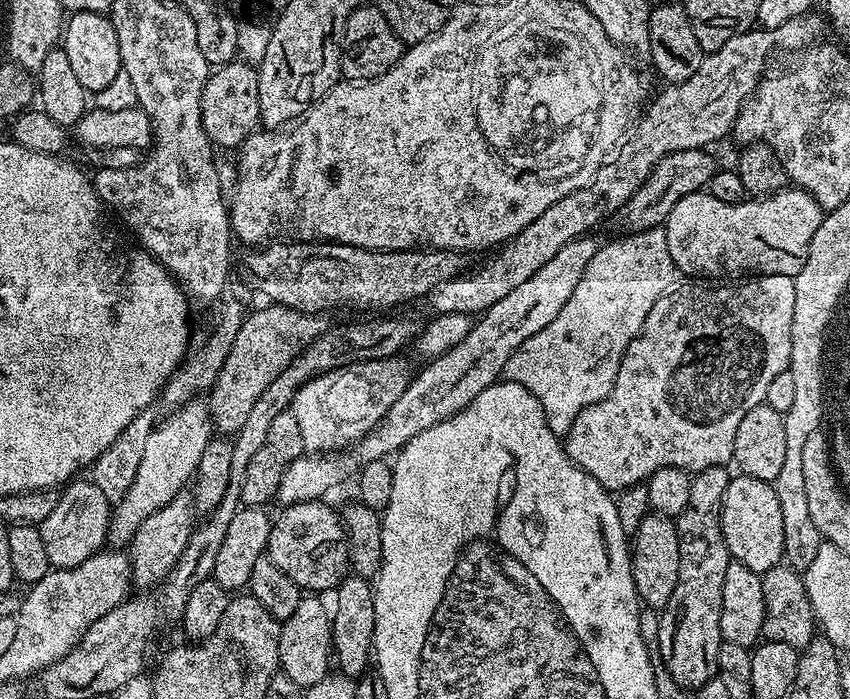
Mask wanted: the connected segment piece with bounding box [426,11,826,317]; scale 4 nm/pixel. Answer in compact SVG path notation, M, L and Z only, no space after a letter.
M815 11L804 12L782 22L780 28L743 32L730 38L726 46L707 53L702 66L698 66L686 82L668 84L665 92L639 113L630 135L617 147L614 155L605 160L589 184L566 194L566 198L558 198L558 202L538 214L530 226L513 236L507 244L499 245L485 264L478 265L473 272L471 269L465 275L450 278L429 292L426 303L433 308L433 313L470 317L484 313L494 306L494 302L506 298L510 290L522 286L526 278L538 274L538 270L542 270L542 266L546 266L546 262L550 262L550 258L554 258L566 242L589 235L596 230L592 228L603 222L604 216L615 217L616 211L643 186L646 178L650 178L654 166L658 166L664 155L691 148L707 149L712 146L708 144L716 144L723 136L727 137L742 106L760 85L766 72L764 63L771 58L772 51L785 48L788 52L800 54L823 37L820 35L824 28L826 32L826 20L823 15L816 15Z

